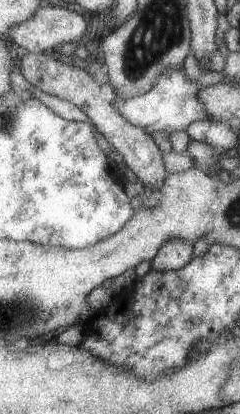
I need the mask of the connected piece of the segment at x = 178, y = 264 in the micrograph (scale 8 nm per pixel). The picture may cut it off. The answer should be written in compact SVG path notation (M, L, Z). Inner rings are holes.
M168 241L160 247L156 257L150 261L150 271L156 273L170 273L184 269L194 259L192 243L184 241Z

